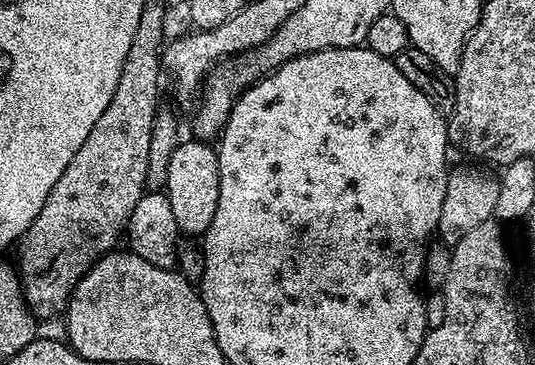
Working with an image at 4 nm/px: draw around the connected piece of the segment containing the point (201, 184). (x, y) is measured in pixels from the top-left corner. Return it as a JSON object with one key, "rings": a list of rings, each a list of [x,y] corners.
{"rings":[[[199,138],[184,139],[173,150],[167,168],[165,191],[169,198],[169,206],[173,206],[173,218],[177,218],[180,233],[187,238],[199,238],[213,222],[213,214],[217,214],[217,198],[219,197],[219,154],[210,143]]]}

